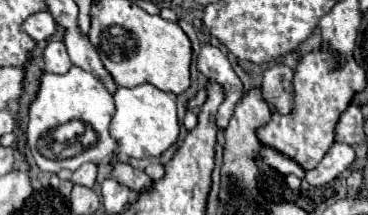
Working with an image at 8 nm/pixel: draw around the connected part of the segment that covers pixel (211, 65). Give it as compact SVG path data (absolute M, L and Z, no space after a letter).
M203 45L199 59L197 59L197 67L203 75L207 75L207 79L211 79L223 87L225 99L217 111L217 127L227 127L237 101L243 97L243 83L235 75L225 53L217 47Z

